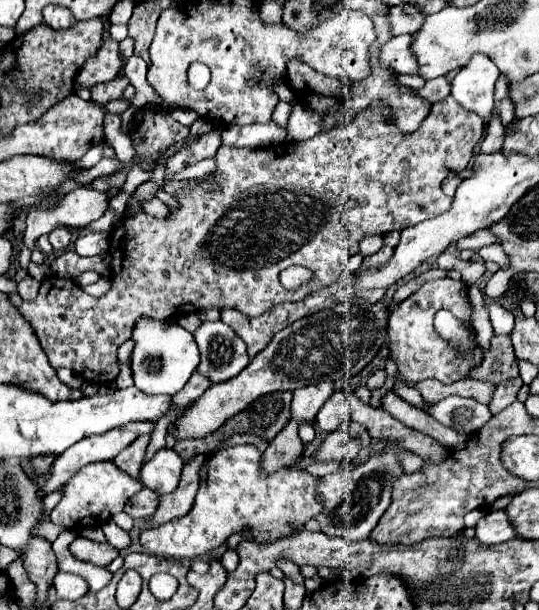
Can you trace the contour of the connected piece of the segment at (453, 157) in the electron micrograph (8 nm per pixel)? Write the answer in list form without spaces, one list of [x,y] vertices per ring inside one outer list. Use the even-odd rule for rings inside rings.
[[[447,96],[445,100],[437,102],[431,106],[431,114],[429,118],[421,124],[421,128],[415,134],[405,134],[401,132],[393,122],[393,112],[389,112],[389,108],[385,108],[385,104],[373,104],[373,108],[367,108],[365,112],[359,112],[353,120],[349,120],[349,124],[339,124],[337,128],[333,128],[333,132],[321,132],[309,140],[301,140],[297,144],[293,142],[283,142],[277,146],[269,146],[269,148],[259,148],[259,150],[251,150],[251,148],[235,148],[235,146],[221,146],[215,154],[215,162],[217,168],[213,172],[215,184],[219,186],[213,192],[205,192],[205,188],[201,184],[191,182],[183,188],[177,190],[175,200],[179,202],[177,210],[169,210],[167,218],[153,218],[149,214],[135,214],[133,218],[121,216],[119,222],[115,224],[113,232],[109,237],[109,253],[111,254],[111,288],[101,296],[94,298],[83,292],[82,288],[75,284],[73,280],[65,278],[57,278],[49,276],[47,280],[43,280],[35,300],[21,304],[21,308],[17,308],[19,312],[25,316],[25,320],[31,324],[35,336],[39,338],[41,348],[45,350],[49,362],[53,368],[69,368],[73,370],[77,376],[81,376],[87,382],[95,382],[95,384],[111,384],[117,374],[119,374],[119,360],[117,360],[117,348],[131,338],[133,332],[133,324],[141,318],[141,316],[149,316],[155,320],[165,320],[173,314],[185,314],[197,312],[201,308],[237,308],[247,316],[261,316],[263,312],[267,312],[271,306],[281,304],[281,302],[295,302],[295,300],[303,300],[305,296],[321,290],[323,286],[335,284],[341,278],[343,266],[341,262],[345,258],[349,258],[351,254],[359,252],[359,242],[365,236],[383,236],[391,230],[403,230],[407,226],[415,226],[427,218],[439,216],[443,212],[449,210],[451,206],[451,198],[443,194],[441,190],[441,182],[451,174],[451,170],[463,170],[467,168],[471,156],[473,156],[473,148],[475,144],[481,140],[483,136],[483,128],[485,128],[485,120],[481,120],[481,116],[477,116],[475,112],[469,112],[465,108],[461,108],[461,104],[457,104],[453,100],[453,96]],[[289,266],[305,266],[313,272],[313,278],[303,284],[299,290],[285,290],[279,282],[279,274],[289,268]]]

